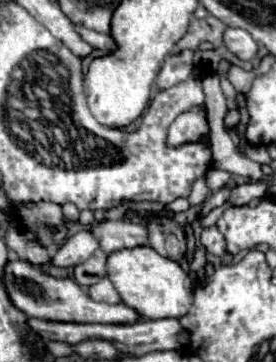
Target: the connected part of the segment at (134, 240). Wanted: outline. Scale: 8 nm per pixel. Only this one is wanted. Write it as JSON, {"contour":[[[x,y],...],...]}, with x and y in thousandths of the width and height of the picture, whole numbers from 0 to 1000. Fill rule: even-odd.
{"contour":[[[366,610],[337,622],[337,649],[359,666],[366,693],[409,699],[453,682],[496,682],[533,671],[533,633],[518,616],[467,610]]]}

